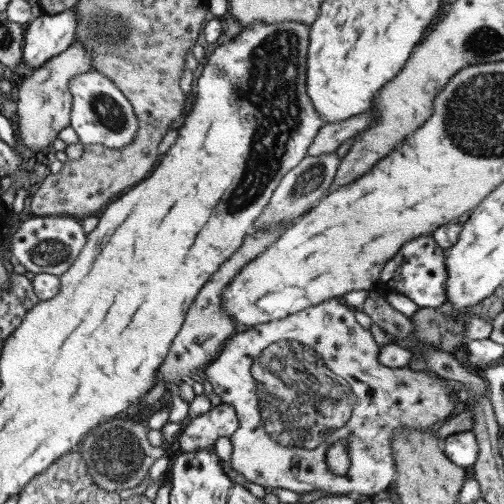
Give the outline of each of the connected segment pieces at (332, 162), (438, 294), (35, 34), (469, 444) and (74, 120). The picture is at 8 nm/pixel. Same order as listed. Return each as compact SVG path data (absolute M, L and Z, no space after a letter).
M335 152L321 154L320 156L303 157L294 168L291 168L280 178L261 214L256 216L247 233L264 230L264 228L268 228L272 224L278 224L278 222L293 223L300 214L304 214L315 205L330 187L339 163Z
M432 232L403 241L397 252L383 263L379 282L372 291L379 295L384 292L403 294L421 308L443 307L446 302L443 285L447 279L444 262L446 262L446 249L435 244Z
M73 9L32 18L25 25L20 75L41 68L47 60L69 48L73 43L75 27L77 20Z
M470 430L446 436L440 443L443 454L463 469L471 468L478 455L478 444Z
M95 70L79 74L69 81L71 108L69 126L84 146L103 146L107 149L127 147L138 131L138 120L126 96L105 76Z

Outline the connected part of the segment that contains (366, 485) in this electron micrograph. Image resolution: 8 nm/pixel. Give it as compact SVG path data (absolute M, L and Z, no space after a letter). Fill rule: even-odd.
M335 297L324 300L315 306L308 306L295 314L281 318L281 320L239 329L222 345L217 356L201 369L199 375L209 381L209 384L212 386L212 392L219 396L220 402L230 404L236 412L238 427L231 436L228 436L232 446L230 466L235 472L241 474L245 480L249 481L249 483L257 484L265 490L276 488L290 490L297 493L297 495L306 494L311 490L325 492L326 495L352 494L355 497L377 495L383 489L391 488L393 484L395 463L391 456L390 442L392 436L396 435L401 427L407 427L408 429L429 429L435 422L447 419L450 416L451 410L455 408L456 398L458 402L467 394L465 386L459 381L439 376L435 371L414 371L407 366L401 368L381 366L376 359L379 345L373 340L370 331L363 328L355 320L354 313L353 308L347 306L341 298ZM336 440L347 441L349 466L347 467L346 474L341 476L333 474L326 463L327 449Z

